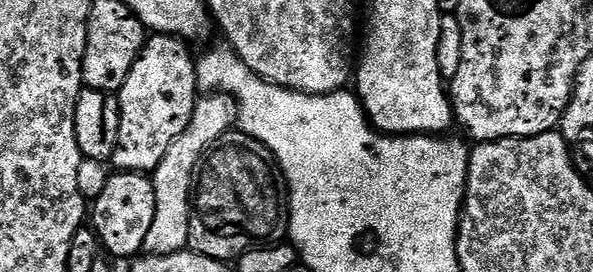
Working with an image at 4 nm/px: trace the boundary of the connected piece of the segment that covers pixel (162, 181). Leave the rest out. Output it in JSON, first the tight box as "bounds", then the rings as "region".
{"bounds":[145,93,237,255],"region":[[[209,93],[198,98],[191,113],[191,121],[167,149],[167,157],[159,161],[156,171],[152,172],[155,189],[155,221],[147,233],[145,251],[150,255],[170,255],[186,250],[189,246],[189,213],[191,196],[195,190],[195,176],[205,150],[219,141],[229,131],[234,130],[237,121],[237,103],[230,95]]]}

